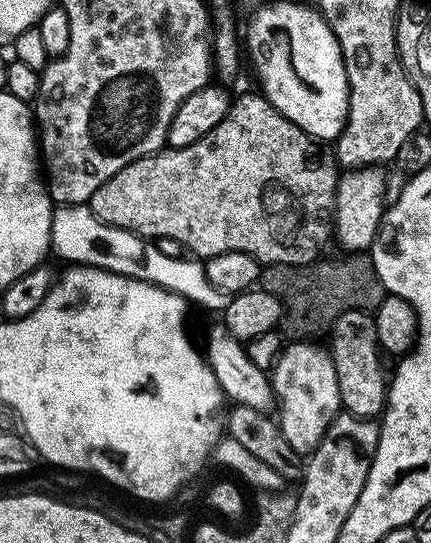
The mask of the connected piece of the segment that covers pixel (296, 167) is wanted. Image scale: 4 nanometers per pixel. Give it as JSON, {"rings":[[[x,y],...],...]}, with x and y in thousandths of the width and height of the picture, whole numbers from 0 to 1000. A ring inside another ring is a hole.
{"rings":[[[592,169],[592,173],[564,173],[557,180],[552,175],[538,186],[522,221],[513,221],[513,228],[503,228],[503,236],[494,236],[494,243],[485,243],[485,250],[476,250],[457,265],[439,265],[429,273],[408,276],[381,273],[364,284],[348,284],[327,295],[309,295],[309,302],[281,309],[281,317],[271,317],[253,331],[244,331],[244,339],[234,339],[234,346],[225,346],[225,354],[216,354],[206,378],[218,394],[244,413],[304,424],[311,431],[325,431],[327,436],[343,442],[390,438],[397,446],[418,446],[434,459],[427,462],[441,464],[462,479],[492,475],[513,464],[568,464],[594,475],[603,486],[626,486],[650,494],[708,490],[742,473],[740,459],[756,449],[759,436],[763,440],[770,436],[777,407],[777,363],[787,344],[789,319],[789,308],[777,297],[775,274],[756,260],[708,245],[696,232],[680,228],[680,221],[652,214],[652,206],[643,206],[643,199],[633,199],[633,192],[622,188],[608,171]],[[619,372],[640,387],[638,409],[629,403],[626,390],[619,389]]]}

